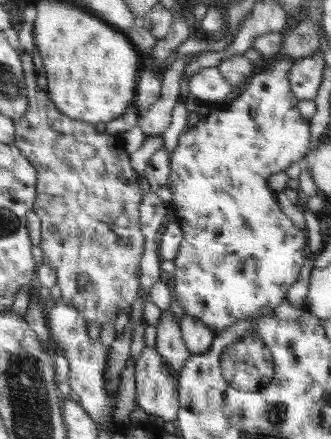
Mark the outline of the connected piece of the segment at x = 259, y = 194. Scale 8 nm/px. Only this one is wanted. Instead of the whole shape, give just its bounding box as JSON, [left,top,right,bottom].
[168,57,310,335]

